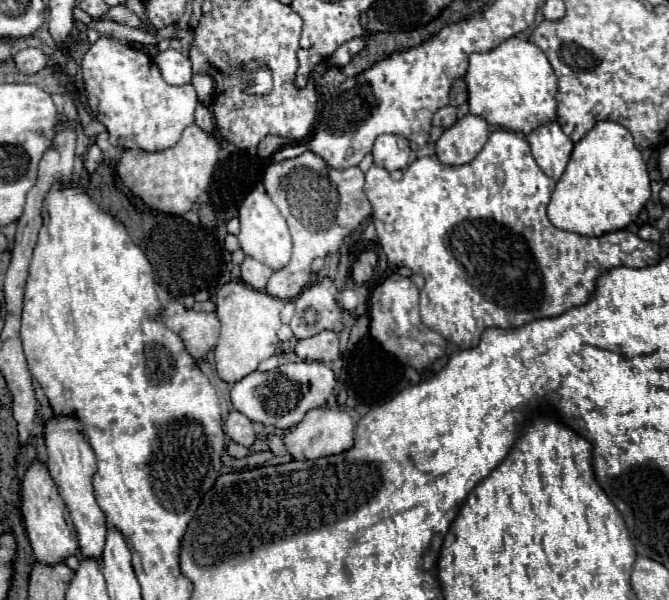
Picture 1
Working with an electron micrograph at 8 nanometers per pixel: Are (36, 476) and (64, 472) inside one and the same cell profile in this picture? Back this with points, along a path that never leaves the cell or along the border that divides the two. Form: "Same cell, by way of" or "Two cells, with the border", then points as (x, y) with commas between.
Two cells, with the border (46, 466), (51, 478), (57, 485), (59, 496), (63, 498), (65, 506), (69, 511), (69, 516), (75, 525), (79, 545), (78, 551)

